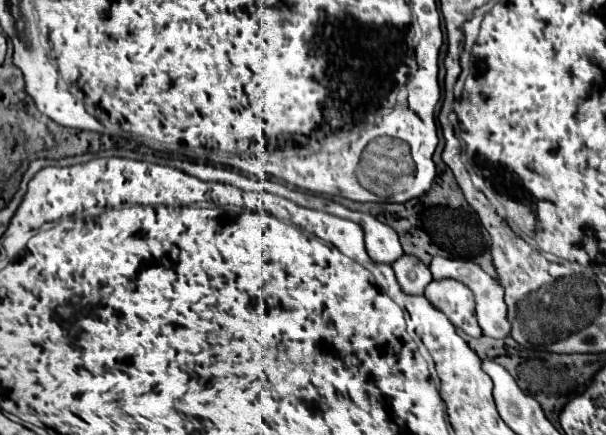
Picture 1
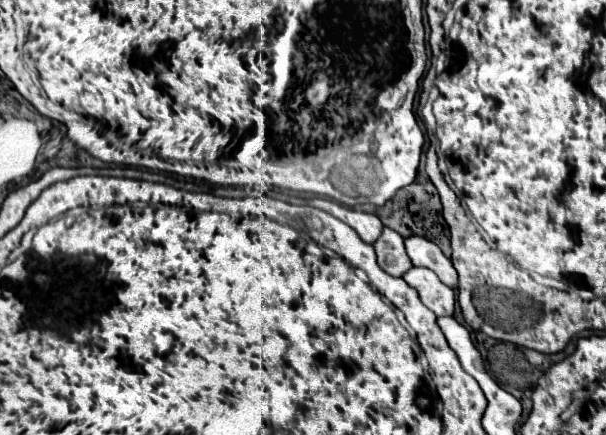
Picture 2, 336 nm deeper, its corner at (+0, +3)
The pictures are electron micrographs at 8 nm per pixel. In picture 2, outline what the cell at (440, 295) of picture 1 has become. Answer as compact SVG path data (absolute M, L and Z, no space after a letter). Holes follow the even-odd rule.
M410 268L404 274L404 280L418 290L418 296L424 306L428 306L436 316L454 316L454 290L440 282L440 278L426 268Z

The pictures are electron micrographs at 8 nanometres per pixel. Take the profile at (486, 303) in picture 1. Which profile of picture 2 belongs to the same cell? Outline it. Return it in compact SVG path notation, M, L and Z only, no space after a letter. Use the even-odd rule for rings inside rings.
M410 236L410 238L406 238L406 252L408 252L410 260L414 262L414 266L430 268L432 272L436 272L436 276L446 286L458 288L458 272L456 272L452 260L446 258L434 242L430 242L422 236Z

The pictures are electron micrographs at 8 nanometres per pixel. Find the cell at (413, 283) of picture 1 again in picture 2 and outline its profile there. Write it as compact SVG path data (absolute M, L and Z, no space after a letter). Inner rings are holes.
M384 228L382 236L374 242L374 248L380 268L390 276L404 276L404 272L414 266L412 260L408 260L404 238L390 228Z

